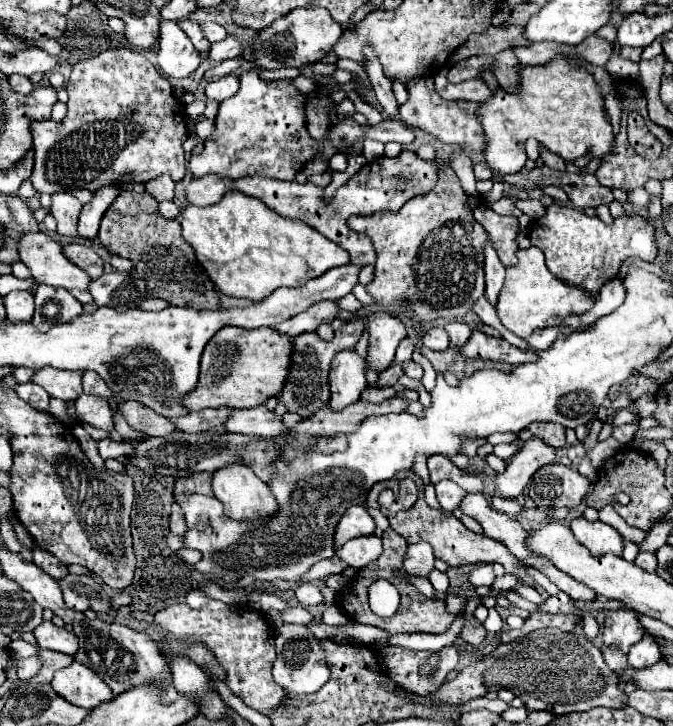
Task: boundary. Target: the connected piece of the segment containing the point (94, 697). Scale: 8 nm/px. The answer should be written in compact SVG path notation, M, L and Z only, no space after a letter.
M73 662L71 666L57 670L51 680L51 688L67 702L85 710L91 710L97 704L113 698L111 688L93 670L79 662Z

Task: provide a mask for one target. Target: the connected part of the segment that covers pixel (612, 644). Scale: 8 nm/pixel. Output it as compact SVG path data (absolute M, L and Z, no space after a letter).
M631 610L611 612L605 618L605 628L601 632L603 648L617 648L629 652L629 648L643 638L643 626L637 620L637 614Z

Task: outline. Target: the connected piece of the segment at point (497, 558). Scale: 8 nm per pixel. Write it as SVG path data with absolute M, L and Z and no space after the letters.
M412 470L401 471L396 474L394 479L404 479L408 477L414 481L417 480L417 488L419 488L419 498L417 498L417 502L413 504L413 508L401 510L401 512L397 512L397 514L393 514L393 512L389 512L389 510L385 510L385 508L381 508L381 512L389 518L391 528L393 528L395 532L399 532L409 544L415 544L415 542L419 542L419 540L427 540L427 542L433 546L435 556L441 558L443 562L447 562L449 566L465 566L465 564L479 564L479 562L501 562L501 564L505 566L505 572L515 574L523 584L537 588L545 598L549 596L543 588L539 588L539 586L525 574L525 568L519 566L519 560L517 560L501 542L495 542L493 538L487 538L487 536L483 536L483 534L471 532L471 530L469 530L461 520L457 520L453 514L441 514L441 512L433 510L433 508L425 502L425 484L423 484L423 480L418 478Z

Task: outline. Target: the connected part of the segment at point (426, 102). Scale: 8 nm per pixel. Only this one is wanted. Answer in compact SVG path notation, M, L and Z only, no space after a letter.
M413 78L407 84L407 92L409 92L409 98L399 108L399 116L401 116L403 124L413 126L413 128L421 128L421 130L433 134L443 144L455 146L459 150L467 150L467 152L483 152L485 150L487 142L485 142L483 126L477 116L479 102L443 100L433 88L433 78Z

